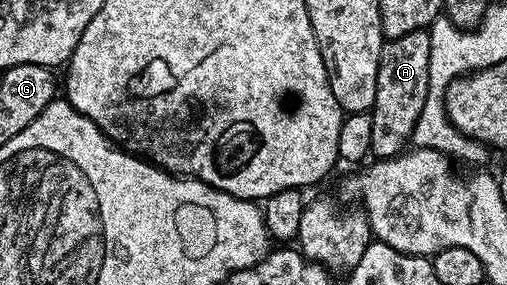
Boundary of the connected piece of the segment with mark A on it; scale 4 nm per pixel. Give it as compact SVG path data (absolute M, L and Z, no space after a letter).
M423 30L404 34L395 40L386 40L382 46L382 57L376 74L376 102L369 114L372 118L371 153L378 158L397 156L411 143L416 126L416 118L420 118L420 110L424 110L424 102L428 98L428 54L430 53L430 33Z

